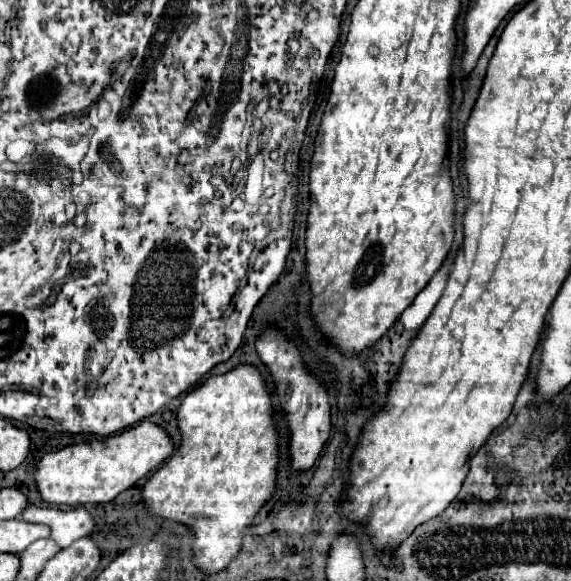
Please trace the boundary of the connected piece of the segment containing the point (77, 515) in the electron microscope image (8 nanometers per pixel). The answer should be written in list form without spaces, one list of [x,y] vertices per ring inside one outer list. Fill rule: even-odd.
[[[27,505],[21,513],[27,523],[43,523],[51,529],[51,539],[63,549],[81,537],[89,537],[93,531],[93,517],[83,509],[61,511],[55,507],[37,507]]]

